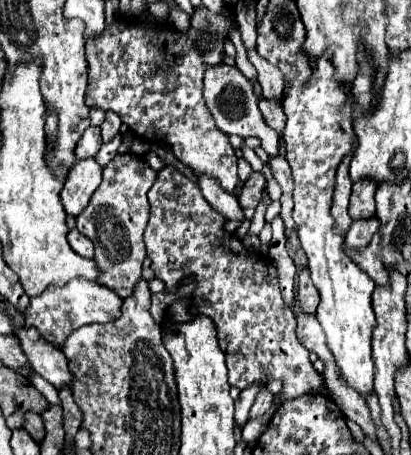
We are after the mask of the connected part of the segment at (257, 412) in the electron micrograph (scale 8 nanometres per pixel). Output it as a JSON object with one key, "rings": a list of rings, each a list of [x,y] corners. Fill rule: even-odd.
{"rings":[[[265,389],[263,393],[259,393],[259,397],[255,399],[251,411],[249,411],[249,419],[255,419],[255,417],[261,417],[265,415],[269,409],[271,409],[271,403],[273,403],[273,395]]]}

